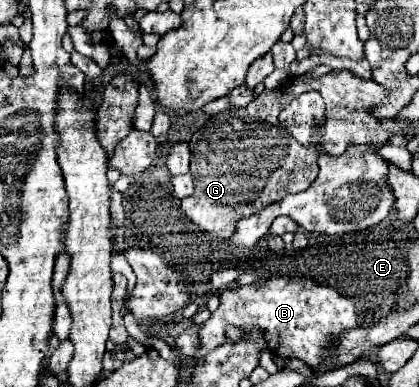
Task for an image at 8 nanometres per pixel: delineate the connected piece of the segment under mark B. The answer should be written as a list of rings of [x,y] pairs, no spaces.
[[[281,276],[281,278],[273,278],[267,284],[283,284],[283,288],[261,288],[261,286],[243,286],[237,290],[225,290],[221,292],[221,306],[211,314],[211,318],[199,326],[199,338],[201,338],[201,348],[197,350],[197,358],[203,358],[207,352],[211,352],[213,348],[225,344],[227,336],[225,336],[225,328],[229,324],[233,326],[257,326],[265,330],[265,338],[267,338],[267,346],[271,346],[271,354],[273,356],[281,356],[281,358],[299,358],[301,362],[305,362],[311,368],[317,368],[323,360],[323,356],[335,354],[337,350],[325,350],[323,344],[331,338],[331,336],[339,336],[345,330],[357,328],[357,310],[355,306],[339,296],[333,288],[323,286],[313,282],[311,278],[289,278],[289,276]]]

